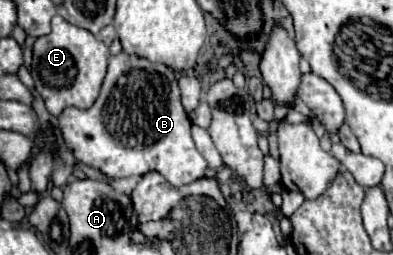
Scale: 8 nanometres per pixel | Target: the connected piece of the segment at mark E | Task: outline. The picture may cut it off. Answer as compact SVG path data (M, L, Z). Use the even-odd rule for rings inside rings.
M56 16L52 20L52 32L40 36L34 42L34 62L32 78L36 82L36 92L44 98L46 108L52 116L58 116L64 108L90 108L98 98L106 66L108 66L108 48L96 40L88 30L68 24L64 18Z

